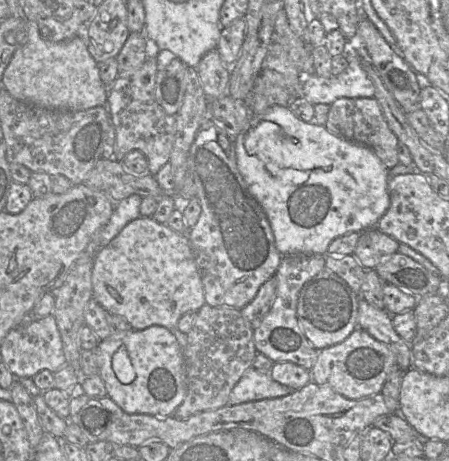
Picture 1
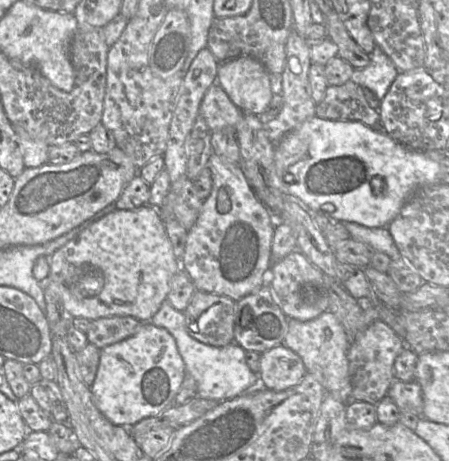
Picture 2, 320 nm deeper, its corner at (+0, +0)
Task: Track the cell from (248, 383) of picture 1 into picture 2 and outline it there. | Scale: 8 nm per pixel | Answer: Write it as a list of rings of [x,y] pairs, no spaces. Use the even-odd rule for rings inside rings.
[[[167,299],[162,302],[158,311],[148,322],[165,328],[175,339],[186,373],[195,380],[196,397],[222,402],[255,388],[265,387],[260,382],[258,374],[253,373],[247,365],[246,351],[242,347],[235,342],[224,347],[214,347],[195,340],[186,330],[184,312],[174,309]]]

